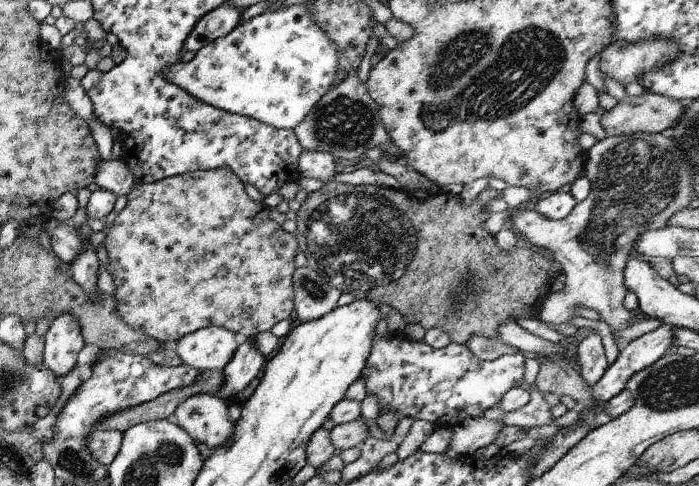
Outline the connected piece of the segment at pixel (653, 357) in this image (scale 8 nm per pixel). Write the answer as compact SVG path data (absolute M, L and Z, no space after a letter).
M662 323L652 332L642 334L629 342L625 348L621 348L615 361L591 387L595 404L606 404L607 400L625 389L625 382L631 378L631 374L650 366L664 353L671 351L669 343L673 328L675 326Z

